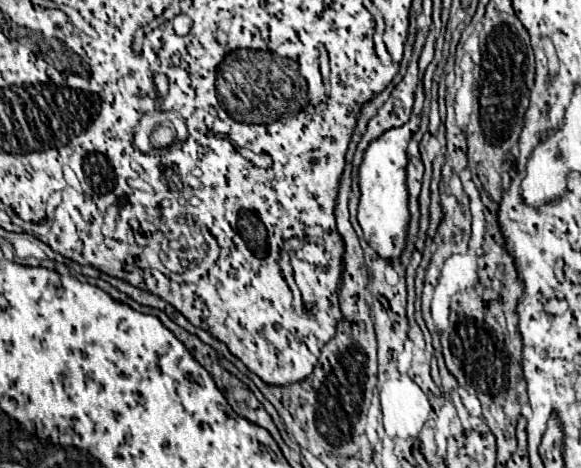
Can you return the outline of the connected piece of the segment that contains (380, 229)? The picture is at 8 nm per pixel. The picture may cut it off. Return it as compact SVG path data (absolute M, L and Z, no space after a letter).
M419 81L417 89L417 101L413 107L411 121L399 129L391 129L383 133L383 137L371 141L363 165L359 169L359 187L361 187L361 199L359 199L359 225L363 229L365 241L371 245L371 249L383 257L385 261L395 261L401 257L405 245L407 245L407 229L409 229L409 191L407 191L407 143L413 137L413 133L419 129L421 123L421 105L423 105L423 83Z

